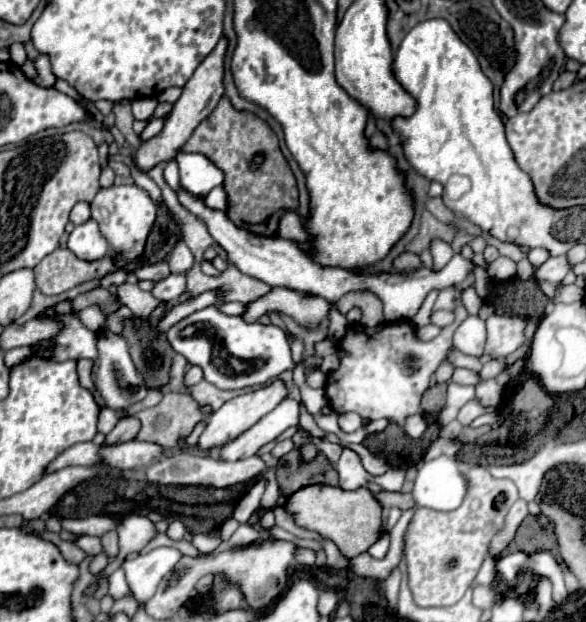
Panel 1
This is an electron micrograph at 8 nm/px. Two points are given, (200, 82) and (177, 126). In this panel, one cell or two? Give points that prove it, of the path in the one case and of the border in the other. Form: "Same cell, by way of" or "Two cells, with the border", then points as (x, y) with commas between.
Same cell, by way of (199, 106)

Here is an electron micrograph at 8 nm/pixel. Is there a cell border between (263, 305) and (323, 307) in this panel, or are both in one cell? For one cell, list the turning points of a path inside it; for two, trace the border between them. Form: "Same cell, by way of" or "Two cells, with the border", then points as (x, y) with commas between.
Same cell, by way of (293, 308)

